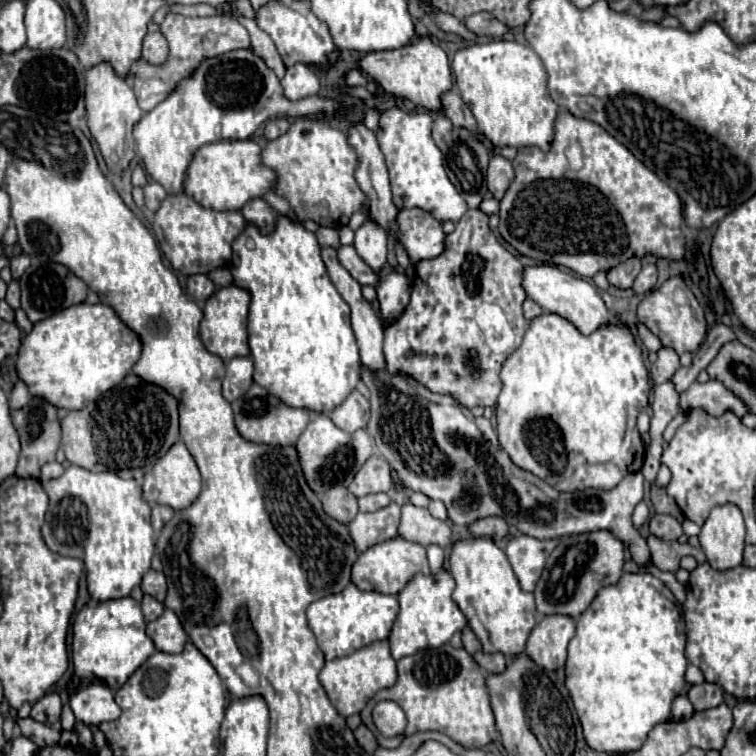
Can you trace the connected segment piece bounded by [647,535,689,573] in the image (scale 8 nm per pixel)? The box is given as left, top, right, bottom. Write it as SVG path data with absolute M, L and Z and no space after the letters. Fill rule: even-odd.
M653 535L647 537L647 543L651 549L651 563L661 571L675 573L679 569L681 559L677 553L689 553L689 545L681 545L677 541L661 541L659 537Z

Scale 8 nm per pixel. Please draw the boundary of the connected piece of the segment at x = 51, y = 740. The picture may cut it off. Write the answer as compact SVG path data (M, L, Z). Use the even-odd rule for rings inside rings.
M27 717L27 719L17 719L17 725L19 725L19 729L21 729L21 735L29 737L39 749L43 749L45 745L55 745L55 743L59 741L59 737L61 737L59 731L55 731L53 727L43 725L43 723L39 723L39 721L33 721L31 717Z

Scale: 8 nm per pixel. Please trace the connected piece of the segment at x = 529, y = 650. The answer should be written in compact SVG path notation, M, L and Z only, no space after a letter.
M543 617L531 631L525 653L543 669L563 669L567 659L567 643L575 633L571 617Z

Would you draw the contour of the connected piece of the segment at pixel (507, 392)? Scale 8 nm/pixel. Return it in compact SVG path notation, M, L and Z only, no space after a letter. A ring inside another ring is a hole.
M543 313L539 317L535 317L523 337L523 343L507 357L507 361L503 363L501 369L501 383L503 389L499 393L499 401L497 401L497 431L499 431L499 443L501 447L507 451L507 455L511 457L511 461L521 467L531 471L533 475L541 477L543 481L547 481L551 487L561 489L561 491L575 491L575 489L585 489L585 487L595 487L595 489L613 489L627 473L639 471L643 465L643 457L645 457L645 443L639 435L639 431L635 429L637 423L637 415L647 407L647 399L649 399L649 391L651 391L651 383L649 383L649 371L643 363L643 353L631 333L631 329L627 325L623 325L621 321L613 321L609 325L601 325L601 329L593 331L591 335L583 335L571 321L565 321L565 317L555 315L555 313Z

